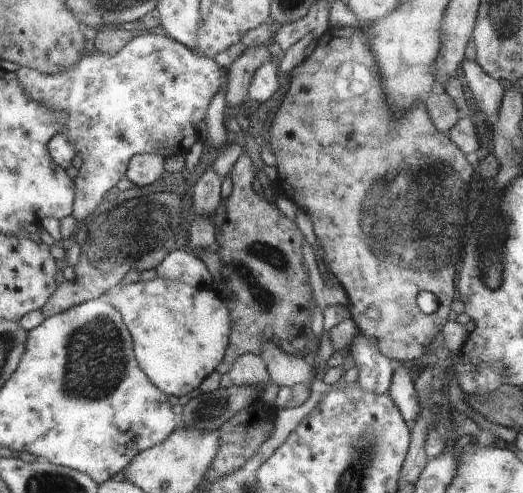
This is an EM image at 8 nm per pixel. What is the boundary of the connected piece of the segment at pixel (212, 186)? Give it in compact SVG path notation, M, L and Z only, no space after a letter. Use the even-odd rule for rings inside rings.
M210 166L203 176L197 181L194 187L195 213L197 215L208 215L214 217L216 210L223 205L220 198L220 185L222 185L223 177L219 177L214 171L214 167Z

